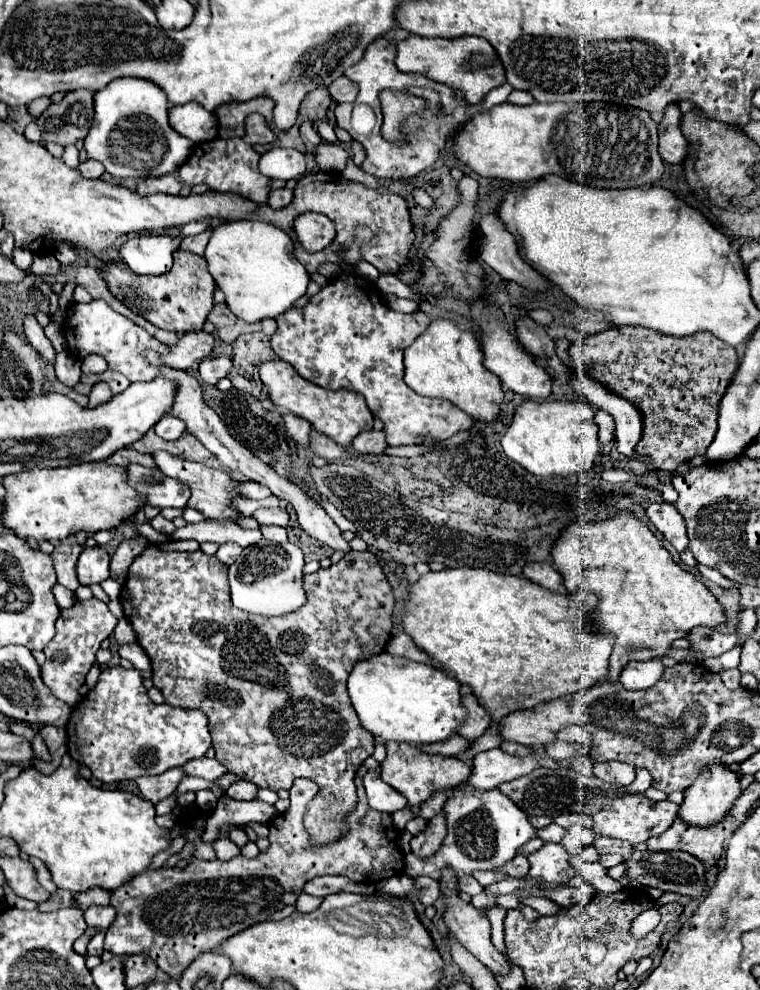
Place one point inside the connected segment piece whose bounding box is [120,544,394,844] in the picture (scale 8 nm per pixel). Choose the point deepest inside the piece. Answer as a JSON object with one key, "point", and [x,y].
{"point":[206,654]}

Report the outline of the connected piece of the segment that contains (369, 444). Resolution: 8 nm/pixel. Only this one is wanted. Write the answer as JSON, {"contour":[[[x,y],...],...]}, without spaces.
{"contour":[[[370,430],[370,432],[358,434],[358,436],[354,438],[352,446],[354,446],[354,450],[358,450],[360,454],[382,454],[388,444],[386,444],[384,432]]]}

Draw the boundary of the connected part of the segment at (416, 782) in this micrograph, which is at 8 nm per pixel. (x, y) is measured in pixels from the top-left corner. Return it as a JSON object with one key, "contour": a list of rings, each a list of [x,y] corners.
{"contour":[[[386,742],[386,750],[388,756],[384,760],[382,768],[382,778],[386,784],[390,784],[392,788],[396,788],[402,796],[408,798],[408,806],[418,808],[422,802],[426,802],[436,790],[450,790],[456,788],[460,784],[464,784],[470,774],[472,774],[472,766],[452,758],[452,756],[430,756],[430,754],[422,754],[418,752],[416,746],[412,744],[400,744],[400,742]]]}

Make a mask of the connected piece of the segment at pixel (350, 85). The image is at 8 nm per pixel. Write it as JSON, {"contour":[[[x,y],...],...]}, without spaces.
{"contour":[[[340,76],[330,84],[328,90],[330,90],[330,96],[334,102],[354,102],[358,86],[354,82],[350,82],[346,76]]]}

